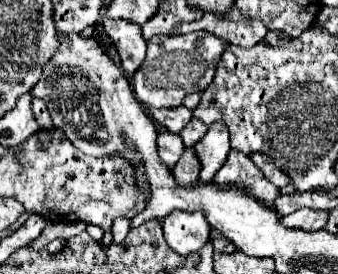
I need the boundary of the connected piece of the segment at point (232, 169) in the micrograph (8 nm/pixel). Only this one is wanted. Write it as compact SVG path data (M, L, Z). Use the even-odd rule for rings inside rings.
M238 150L228 152L228 158L224 166L216 172L214 182L218 186L242 188L266 204L272 204L280 196L280 188L268 182L264 174L258 170L258 166L252 162L252 158Z

